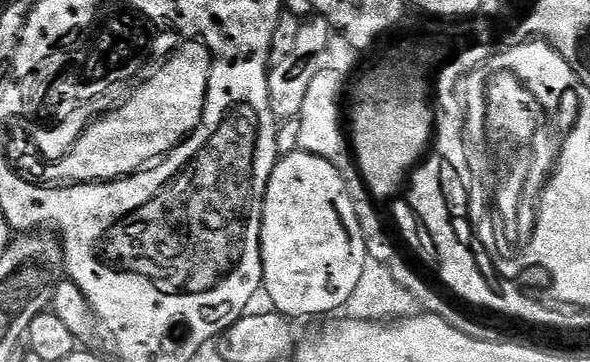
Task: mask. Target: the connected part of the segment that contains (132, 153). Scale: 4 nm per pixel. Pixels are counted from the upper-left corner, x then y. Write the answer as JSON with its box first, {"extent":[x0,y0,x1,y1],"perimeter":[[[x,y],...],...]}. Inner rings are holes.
{"extent":[49,40,213,184],"perimeter":[[[196,40],[186,41],[155,76],[140,83],[122,101],[126,102],[118,110],[102,113],[98,122],[84,127],[69,153],[49,166],[52,181],[57,184],[116,182],[164,158],[185,141],[188,131],[201,123],[212,67],[213,57],[205,45]]]}

